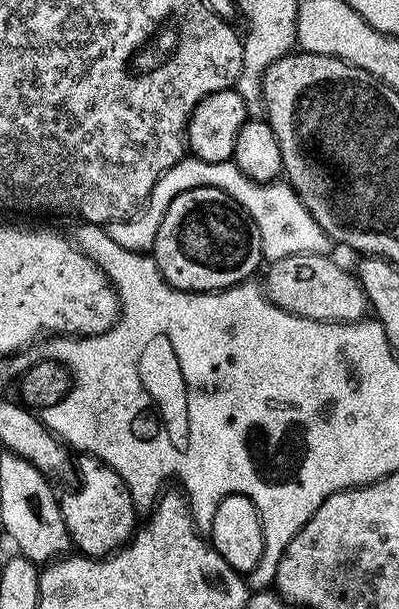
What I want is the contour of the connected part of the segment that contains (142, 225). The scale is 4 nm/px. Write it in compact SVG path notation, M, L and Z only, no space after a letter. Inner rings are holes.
M186 155L171 170L165 172L159 182L153 186L153 191L140 213L122 218L120 221L110 222L107 230L113 240L123 245L123 249L142 253L152 252L153 242L159 233L159 225L171 201L178 193L187 191L190 187L221 187L228 195L232 195L240 202L249 217L257 224L261 235L262 256L268 262L293 256L299 252L328 254L331 251L330 247L333 247L330 236L313 219L296 192L289 190L286 186L279 187L278 185L252 180L237 167L234 160L207 162L197 156Z

